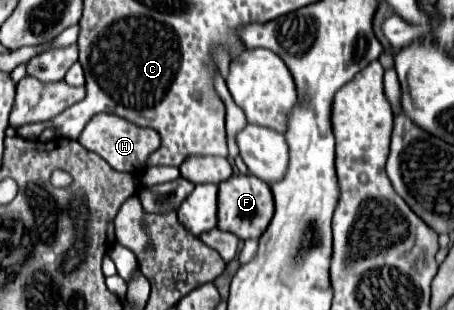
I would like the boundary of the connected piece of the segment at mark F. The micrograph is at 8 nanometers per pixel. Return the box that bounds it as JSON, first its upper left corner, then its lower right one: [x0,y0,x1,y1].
[218,174,274,240]

